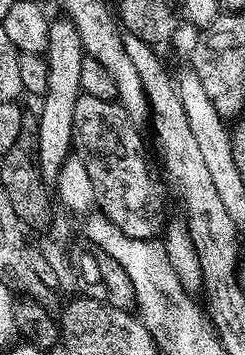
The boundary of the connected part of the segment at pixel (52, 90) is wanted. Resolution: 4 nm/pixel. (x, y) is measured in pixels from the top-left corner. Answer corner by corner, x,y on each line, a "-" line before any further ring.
51,18
48,29
48,45
44,52
47,62
47,89
41,100
42,113
37,116
39,123
39,167
46,177
57,176
62,162
71,154
75,142
74,114
80,94
81,63
84,58
80,33
71,19

